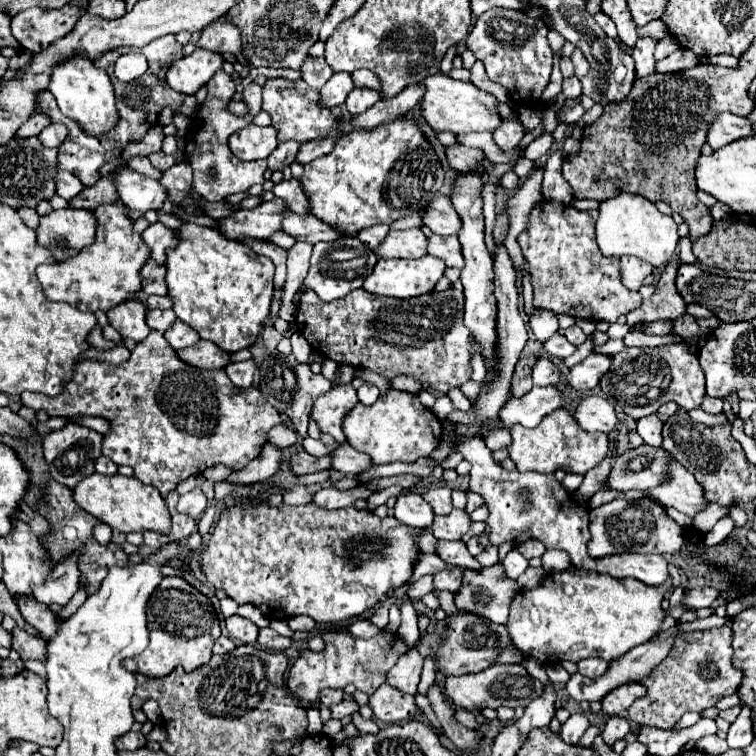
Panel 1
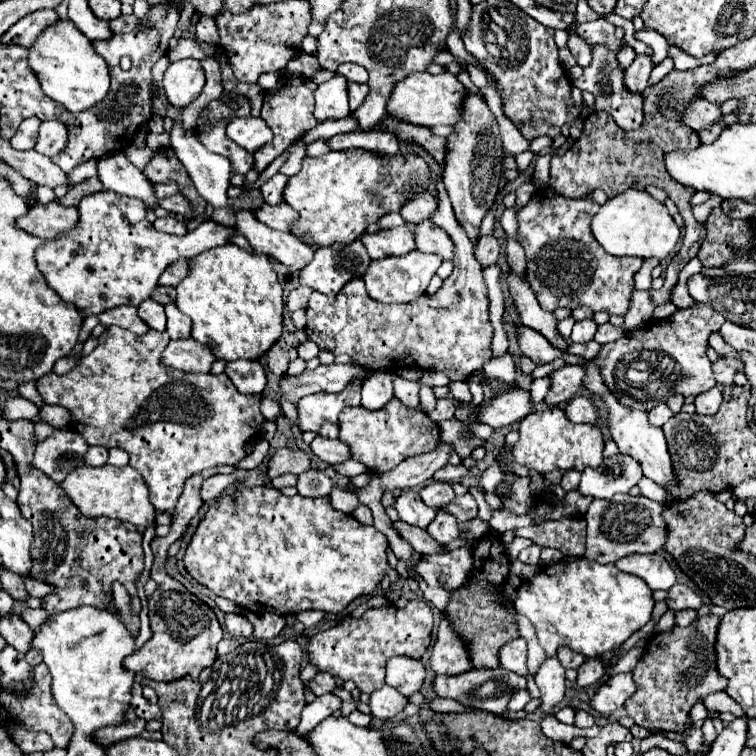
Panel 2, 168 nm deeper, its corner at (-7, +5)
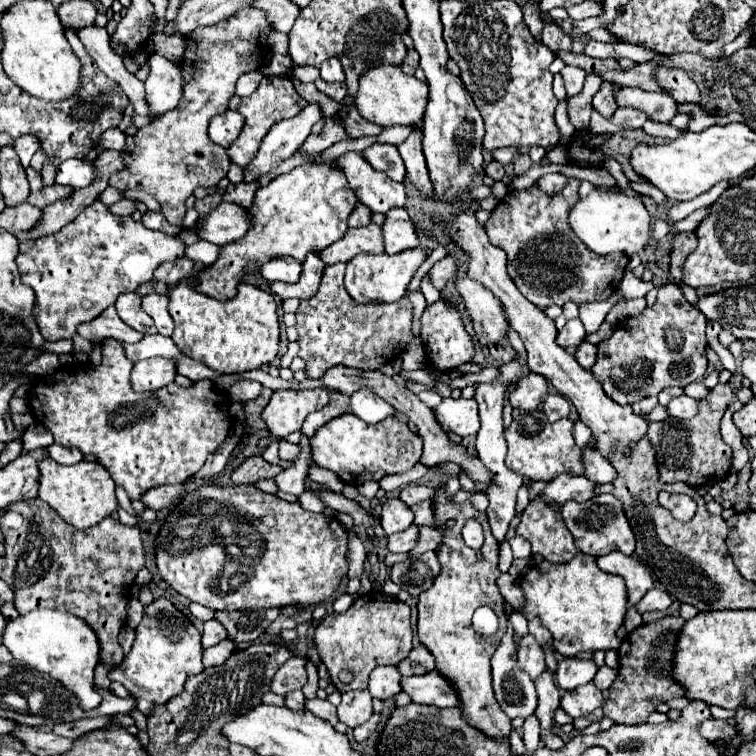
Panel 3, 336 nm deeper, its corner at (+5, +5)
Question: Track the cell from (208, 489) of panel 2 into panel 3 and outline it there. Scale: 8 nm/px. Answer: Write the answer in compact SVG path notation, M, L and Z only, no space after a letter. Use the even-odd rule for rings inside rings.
M164 484L164 486L150 488L142 496L142 502L152 510L162 510L174 504L174 500L182 496L182 492L184 492L184 484Z

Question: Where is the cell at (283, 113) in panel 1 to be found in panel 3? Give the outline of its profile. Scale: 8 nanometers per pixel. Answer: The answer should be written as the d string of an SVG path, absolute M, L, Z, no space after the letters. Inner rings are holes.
M266 76L258 90L246 98L242 98L242 104L238 106L238 110L246 116L246 126L242 130L242 134L238 136L236 142L232 142L232 146L228 148L228 156L234 164L238 164L240 168L246 168L246 164L250 164L252 156L256 156L256 148L260 148L260 140L266 136L266 132L280 120L284 118L292 118L296 116L308 102L304 98L298 96L296 88L292 88L292 82L286 76Z

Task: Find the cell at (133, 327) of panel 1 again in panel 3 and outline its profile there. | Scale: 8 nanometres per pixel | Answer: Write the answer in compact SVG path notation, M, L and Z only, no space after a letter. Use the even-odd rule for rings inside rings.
M106 308L96 320L88 324L80 324L78 334L86 340L104 340L104 338L118 338L122 342L138 342L142 338L140 332L124 324L116 312L116 308Z

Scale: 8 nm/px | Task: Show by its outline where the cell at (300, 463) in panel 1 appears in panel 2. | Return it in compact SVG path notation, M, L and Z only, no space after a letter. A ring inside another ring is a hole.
M286 446L284 448L278 448L272 456L270 456L270 462L268 462L268 480L280 476L280 474L302 474L310 470L310 458L306 452L302 450L296 450L296 452L290 452Z

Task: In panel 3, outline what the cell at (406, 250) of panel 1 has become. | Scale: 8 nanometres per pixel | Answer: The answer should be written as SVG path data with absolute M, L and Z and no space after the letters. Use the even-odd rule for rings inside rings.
M368 224L362 228L348 228L344 238L324 248L320 256L326 264L338 264L352 260L356 254L382 254L382 252L384 252L382 228L376 224Z

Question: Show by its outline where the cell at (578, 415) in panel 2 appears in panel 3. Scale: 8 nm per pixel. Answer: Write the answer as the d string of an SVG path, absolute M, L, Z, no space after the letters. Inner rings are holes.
M548 394L542 402L542 410L550 422L556 422L560 418L568 418L570 402L562 394Z

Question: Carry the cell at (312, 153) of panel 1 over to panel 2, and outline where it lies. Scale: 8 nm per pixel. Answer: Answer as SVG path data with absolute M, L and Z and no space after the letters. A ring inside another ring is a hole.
M348 132L330 138L332 150L354 150L362 148L380 156L400 154L400 142L390 132Z

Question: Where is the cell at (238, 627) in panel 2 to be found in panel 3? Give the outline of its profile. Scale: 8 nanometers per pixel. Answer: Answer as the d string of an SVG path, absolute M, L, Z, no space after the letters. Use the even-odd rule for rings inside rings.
M212 618L204 624L204 632L202 632L202 646L204 648L210 648L210 646L222 642L224 638L228 638L228 632L216 618Z

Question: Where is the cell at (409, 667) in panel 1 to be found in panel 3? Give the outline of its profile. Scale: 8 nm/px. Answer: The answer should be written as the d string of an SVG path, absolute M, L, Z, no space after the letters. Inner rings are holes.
M380 666L380 668L372 670L368 690L372 692L374 698L388 700L388 698L396 696L398 692L402 692L400 678L402 676L400 676L400 670L396 666Z

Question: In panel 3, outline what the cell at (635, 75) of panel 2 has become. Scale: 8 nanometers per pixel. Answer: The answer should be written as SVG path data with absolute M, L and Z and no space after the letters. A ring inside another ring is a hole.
M602 84L602 88L596 92L592 104L602 116L612 116L614 110L618 108L616 98L612 96L612 92L616 92L616 88L618 88L618 84Z

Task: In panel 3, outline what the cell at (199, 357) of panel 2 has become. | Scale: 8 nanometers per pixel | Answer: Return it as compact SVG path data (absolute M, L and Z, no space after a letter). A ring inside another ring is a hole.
M146 358L134 364L132 370L132 388L136 392L156 390L168 386L176 378L176 360L174 358Z

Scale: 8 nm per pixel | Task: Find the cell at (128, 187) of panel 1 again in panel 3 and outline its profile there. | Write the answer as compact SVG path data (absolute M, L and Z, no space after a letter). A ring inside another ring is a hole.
M70 158L62 162L56 170L56 184L66 184L72 188L86 188L96 180L94 160Z

